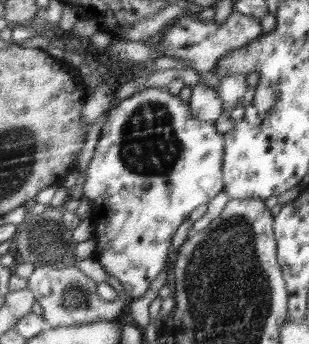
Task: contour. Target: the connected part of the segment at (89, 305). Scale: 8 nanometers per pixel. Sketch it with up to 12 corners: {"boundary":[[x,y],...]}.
{"boundary":[[77,265],[29,278],[48,325],[114,320],[131,298],[102,299]]}

